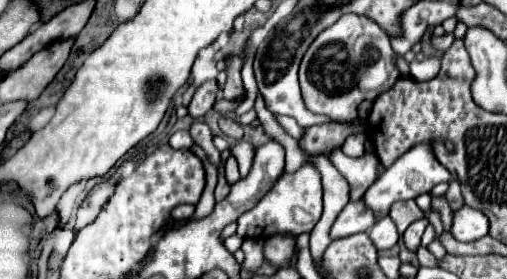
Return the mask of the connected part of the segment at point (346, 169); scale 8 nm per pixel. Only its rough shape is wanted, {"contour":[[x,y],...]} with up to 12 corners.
{"contour":[[340,149],[332,165],[350,183],[350,199],[360,199],[376,181],[378,159],[366,153],[346,157]]}

